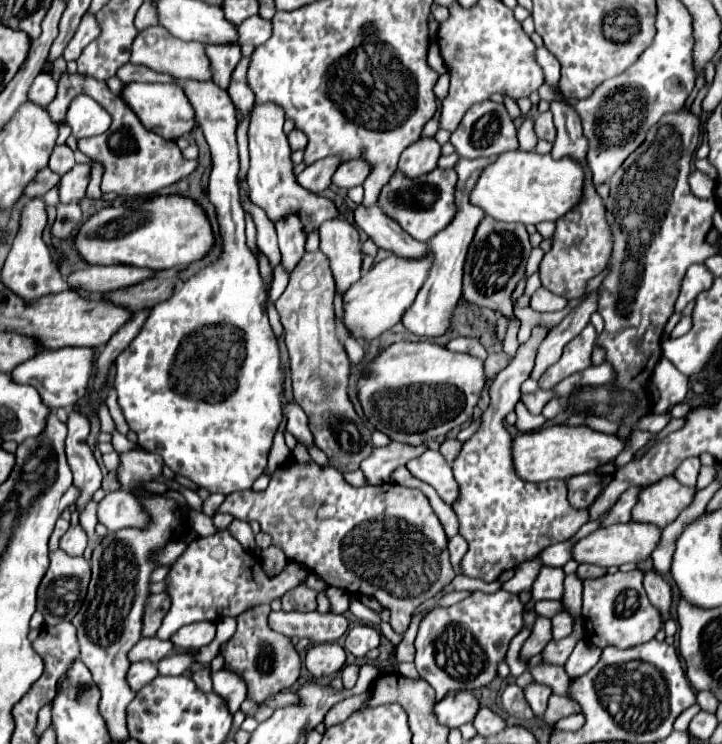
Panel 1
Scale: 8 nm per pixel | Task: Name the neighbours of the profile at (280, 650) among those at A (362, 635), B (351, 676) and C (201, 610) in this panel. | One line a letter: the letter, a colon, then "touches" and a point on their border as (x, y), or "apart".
A: apart
B: apart
C: touches (252, 607)

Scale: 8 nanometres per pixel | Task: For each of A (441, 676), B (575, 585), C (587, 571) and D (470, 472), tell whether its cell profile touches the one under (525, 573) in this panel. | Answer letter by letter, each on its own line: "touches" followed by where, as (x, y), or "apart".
A: touches (510, 591)
B: apart
C: apart
D: touches (525, 561)

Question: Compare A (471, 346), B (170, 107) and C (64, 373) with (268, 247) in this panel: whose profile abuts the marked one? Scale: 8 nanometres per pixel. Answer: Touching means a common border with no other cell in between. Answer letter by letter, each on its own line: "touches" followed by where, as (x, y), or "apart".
A: apart
B: apart
C: apart

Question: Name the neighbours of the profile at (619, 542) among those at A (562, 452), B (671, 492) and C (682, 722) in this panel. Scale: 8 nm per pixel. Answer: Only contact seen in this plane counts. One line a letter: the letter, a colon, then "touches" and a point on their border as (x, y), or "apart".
A: apart
B: touches (647, 523)
C: apart

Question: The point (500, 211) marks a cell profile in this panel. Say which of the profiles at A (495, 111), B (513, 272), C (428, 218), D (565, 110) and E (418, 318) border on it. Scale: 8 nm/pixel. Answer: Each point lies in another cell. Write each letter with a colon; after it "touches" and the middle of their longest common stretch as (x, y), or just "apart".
A: touches (507, 151)
B: touches (505, 222)
C: apart
D: touches (568, 156)
E: touches (475, 185)

